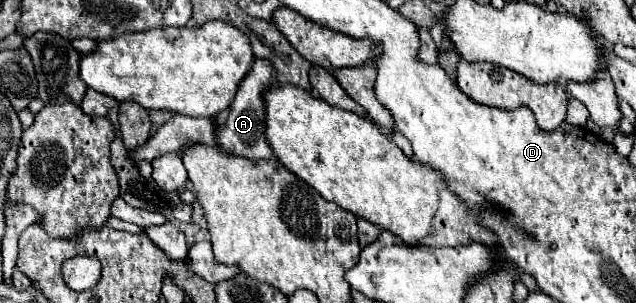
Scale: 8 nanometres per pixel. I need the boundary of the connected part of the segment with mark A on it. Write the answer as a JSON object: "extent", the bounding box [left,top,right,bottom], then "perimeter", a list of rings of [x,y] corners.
{"extent":[216,58,276,160],"perimeter":[[[256,58],[254,66],[250,68],[250,74],[244,78],[242,86],[238,88],[238,94],[230,108],[226,108],[222,114],[216,116],[220,132],[218,132],[218,146],[226,152],[234,152],[238,156],[246,156],[252,160],[260,158],[272,158],[272,148],[266,142],[266,102],[264,94],[270,90],[272,80],[276,78],[276,68],[266,58]]]}

